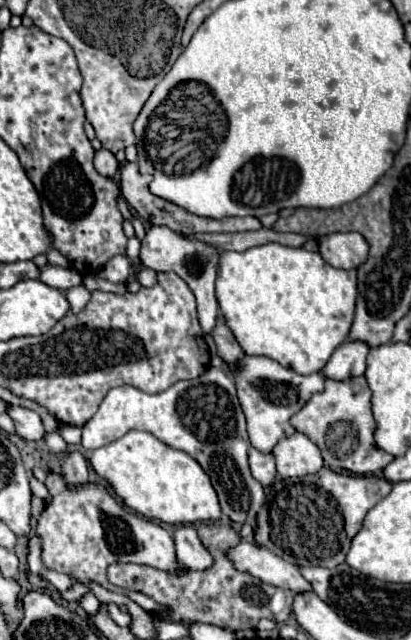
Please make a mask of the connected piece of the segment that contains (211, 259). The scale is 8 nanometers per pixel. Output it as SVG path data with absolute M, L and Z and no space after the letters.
M152 226L142 238L138 268L150 268L154 272L176 272L182 280L186 280L186 284L196 296L198 318L204 332L212 332L218 316L218 300L214 292L216 264L218 264L218 248L206 246L204 242L198 242L198 240L182 238L180 234L172 232L168 226Z

